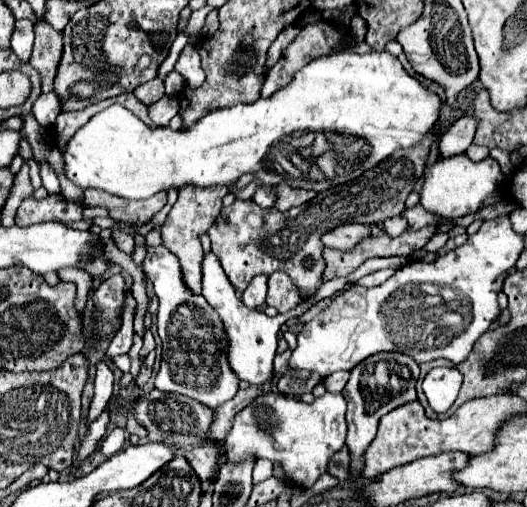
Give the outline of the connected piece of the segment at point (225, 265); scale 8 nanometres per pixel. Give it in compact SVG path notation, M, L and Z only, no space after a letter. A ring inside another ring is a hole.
M436 123L430 133L410 149L400 149L392 153L388 159L380 161L374 169L368 169L354 181L326 189L318 193L312 201L300 207L292 207L290 211L264 211L262 207L256 207L256 203L250 203L250 199L236 199L230 207L222 207L214 225L208 229L208 235L212 239L212 251L216 251L216 255L220 257L222 269L226 271L234 289L242 293L254 275L284 271L294 279L294 283L298 283L302 299L312 297L322 287L324 245L320 243L320 235L344 223L370 225L400 215L406 209L406 197L414 189L418 177L422 177L424 173L432 135L438 133L442 133L440 123Z

